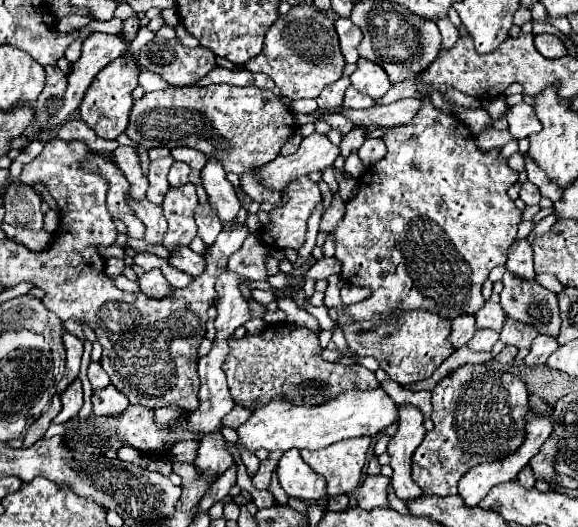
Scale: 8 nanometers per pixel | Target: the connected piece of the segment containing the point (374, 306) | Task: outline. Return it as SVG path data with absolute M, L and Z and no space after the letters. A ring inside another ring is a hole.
M422 95L422 105L418 109L418 113L412 117L412 121L404 123L404 125L396 125L396 127L388 127L388 131L382 135L388 153L382 161L378 161L374 167L368 167L360 177L358 177L358 193L354 199L350 199L346 203L346 213L342 217L342 221L338 221L338 225L332 229L332 237L336 239L336 257L342 265L342 277L346 283L350 285L358 285L358 287L368 287L372 291L372 295L368 299L364 299L362 303L356 305L348 305L346 313L350 319L354 321L378 321L378 315L384 311L394 311L394 309L402 309L402 311L410 311L410 309L428 309L428 311L436 311L438 315L446 317L446 319L454 319L460 313L476 313L476 309L480 309L484 305L484 297L482 297L482 283L488 279L488 273L496 267L496 265L504 265L506 263L506 255L508 255L508 247L514 243L516 239L516 231L518 225L522 221L522 211L514 205L514 201L508 197L508 189L518 181L518 173L508 165L506 159L500 157L500 149L492 149L492 151L480 151L474 145L474 139L468 131L468 127L454 115L444 113L442 109L434 107L428 95Z

